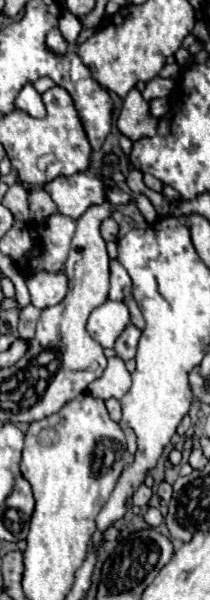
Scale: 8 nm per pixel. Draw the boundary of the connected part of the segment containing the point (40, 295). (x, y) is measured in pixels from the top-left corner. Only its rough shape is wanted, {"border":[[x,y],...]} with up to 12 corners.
{"border":[[34,273],[26,285],[36,309],[60,303],[64,273]]}

